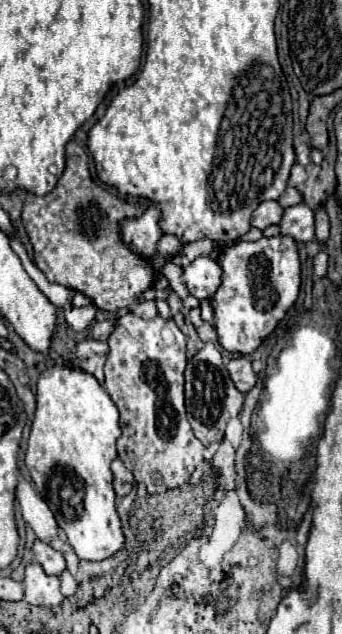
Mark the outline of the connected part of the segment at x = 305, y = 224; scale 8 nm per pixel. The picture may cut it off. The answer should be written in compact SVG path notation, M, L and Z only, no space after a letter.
M305 203L287 207L279 221L281 235L289 235L295 243L307 243L315 239L313 227L313 211Z

